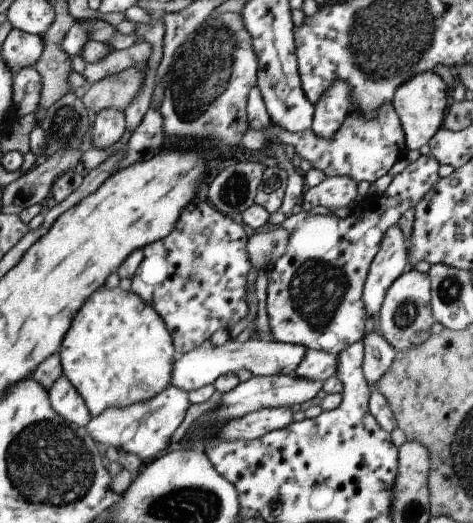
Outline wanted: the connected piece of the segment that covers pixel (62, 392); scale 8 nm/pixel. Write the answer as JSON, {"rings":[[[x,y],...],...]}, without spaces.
{"rings":[[[65,376],[56,381],[49,393],[52,408],[61,417],[66,418],[69,423],[88,426],[88,423],[93,419],[85,400]]]}

